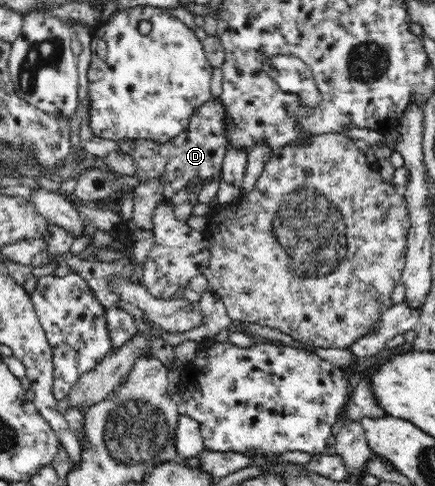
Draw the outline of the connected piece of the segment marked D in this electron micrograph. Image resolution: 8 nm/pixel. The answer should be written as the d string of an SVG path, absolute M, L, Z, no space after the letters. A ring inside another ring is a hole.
M212 96L207 103L199 106L193 112L187 130L181 132L175 138L171 138L169 142L161 144L154 140L135 139L134 152L131 154L136 163L133 176L139 179L138 184L151 179L161 179L163 195L167 199L171 199L175 193L186 187L191 180L197 182L196 186L191 188L191 191L198 192L204 180L219 174L222 169L222 163L228 150L227 129L228 122L226 122L226 114L221 98Z

